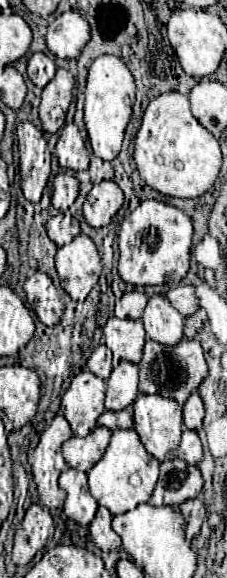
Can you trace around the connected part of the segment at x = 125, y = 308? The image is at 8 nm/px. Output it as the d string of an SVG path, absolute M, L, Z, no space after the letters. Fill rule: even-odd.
M126 290L122 298L114 304L114 316L116 318L140 318L142 310L148 302L148 296L142 290Z

